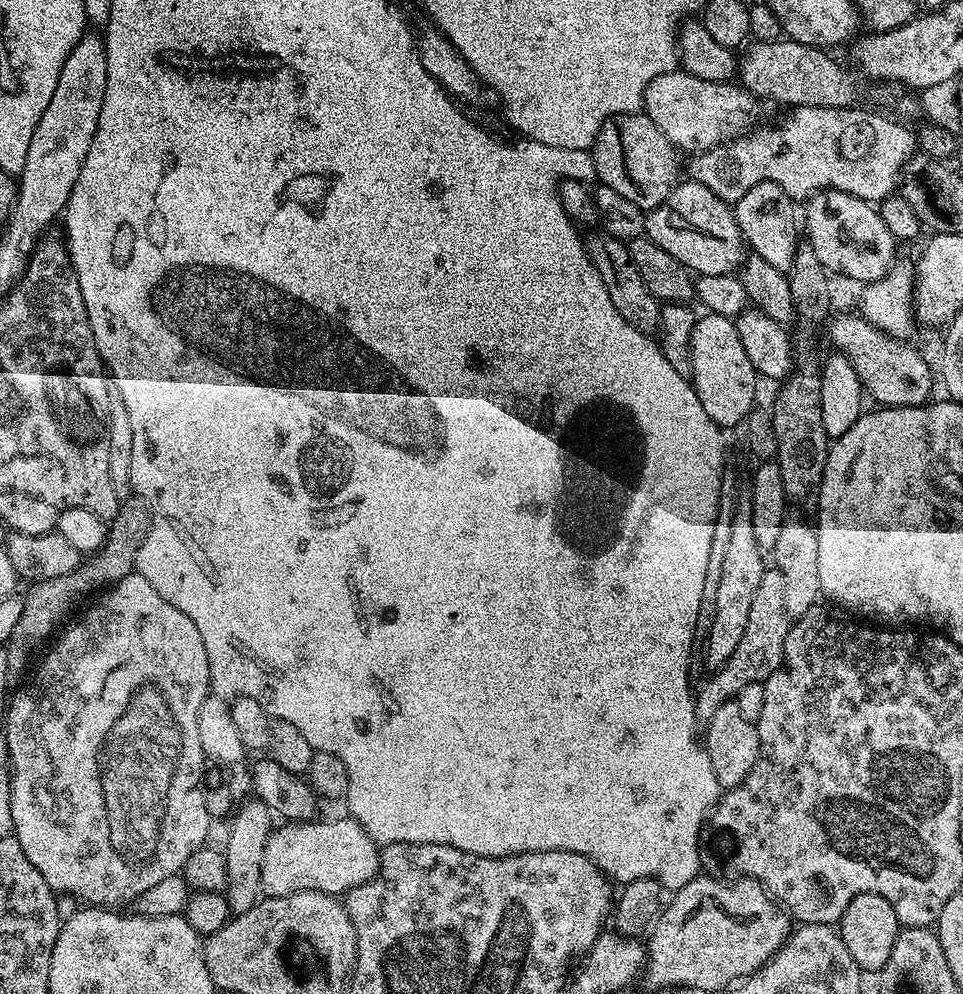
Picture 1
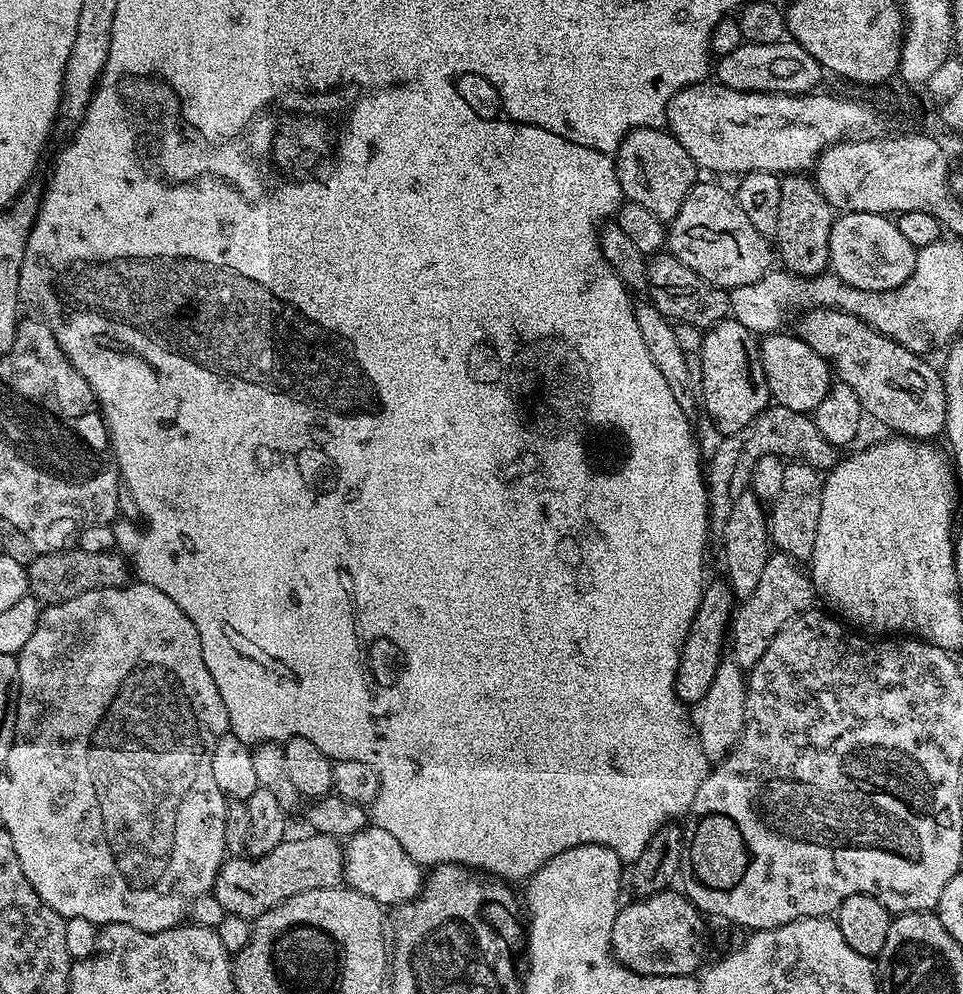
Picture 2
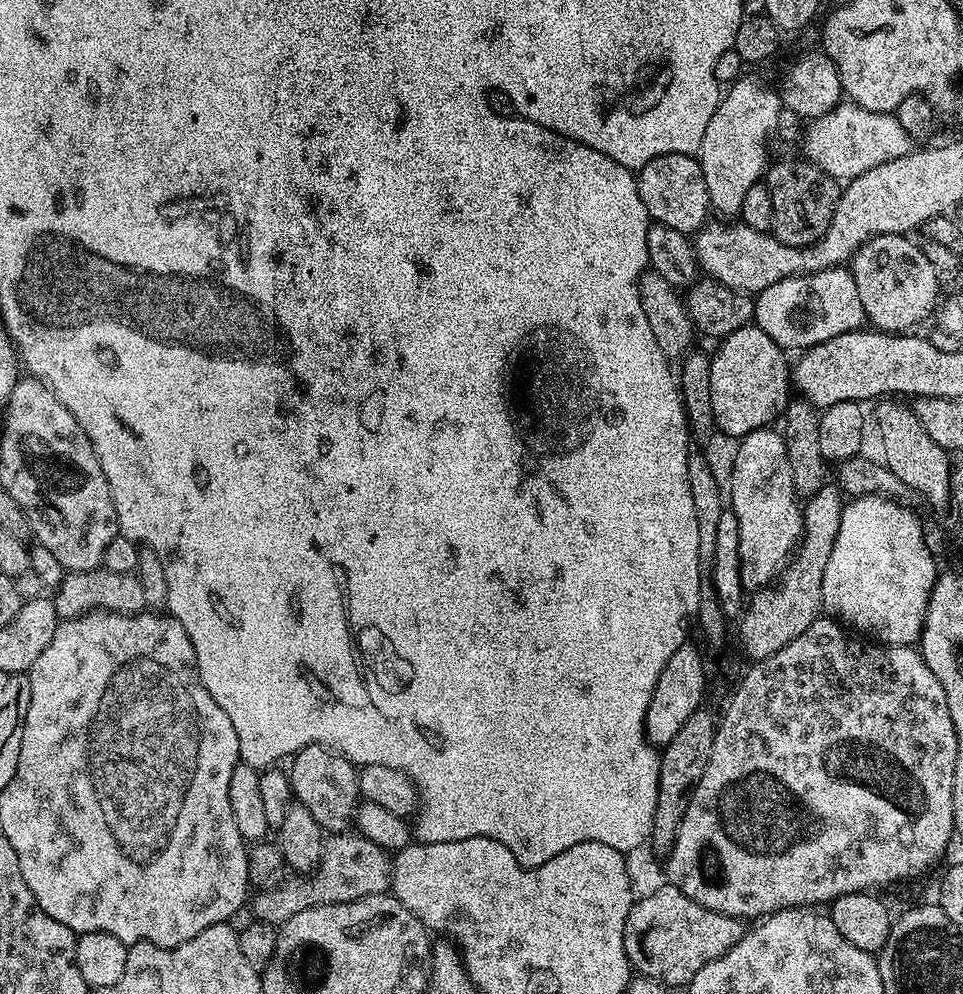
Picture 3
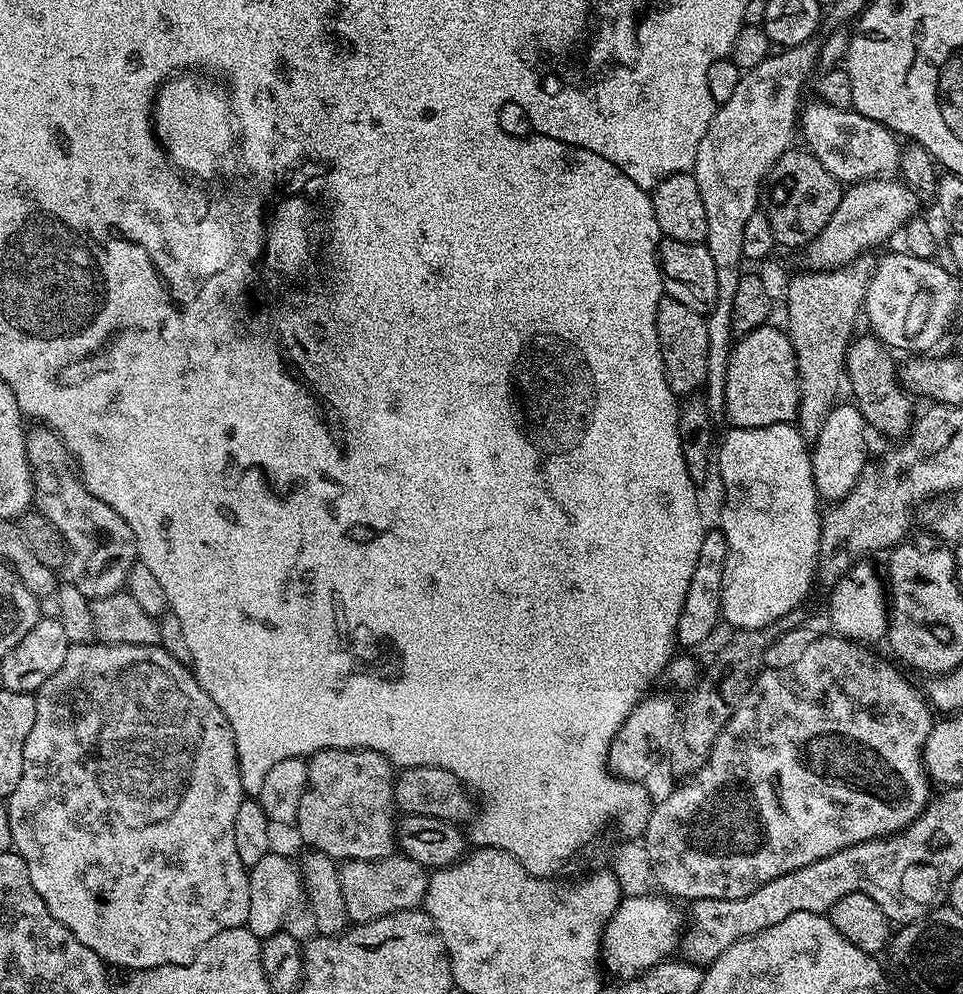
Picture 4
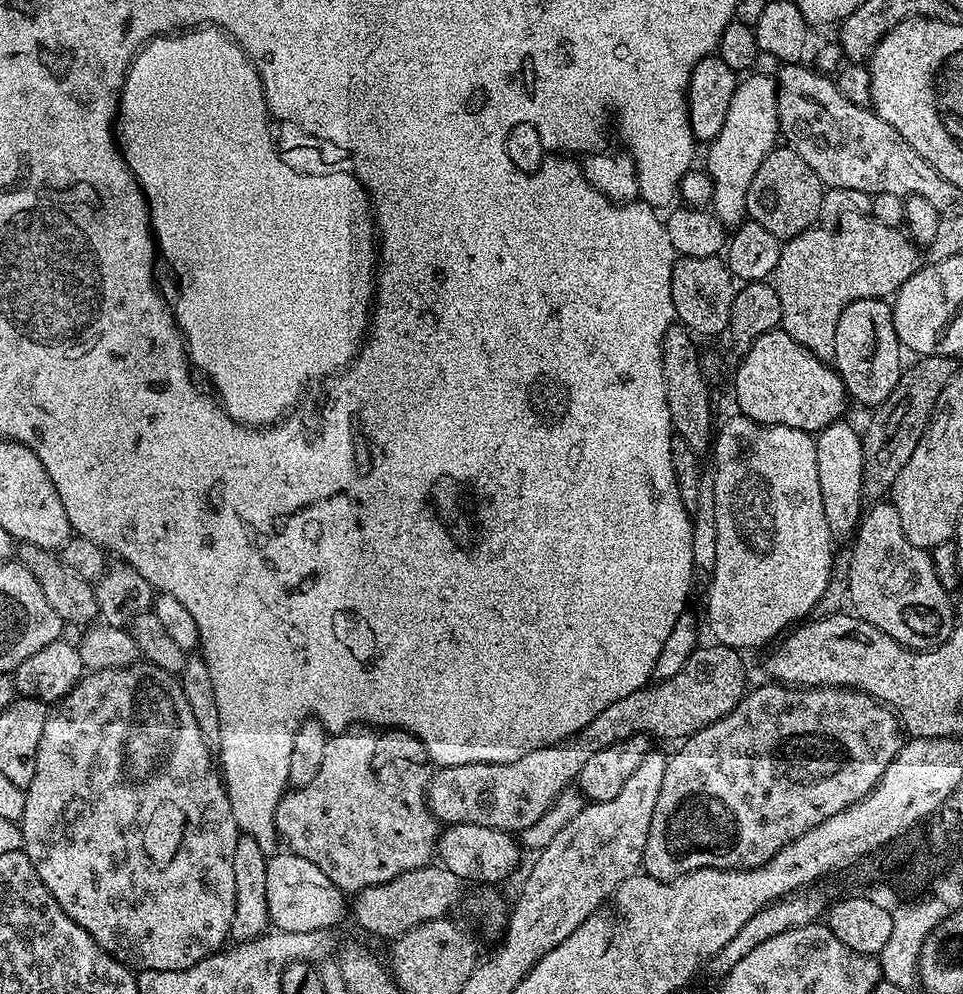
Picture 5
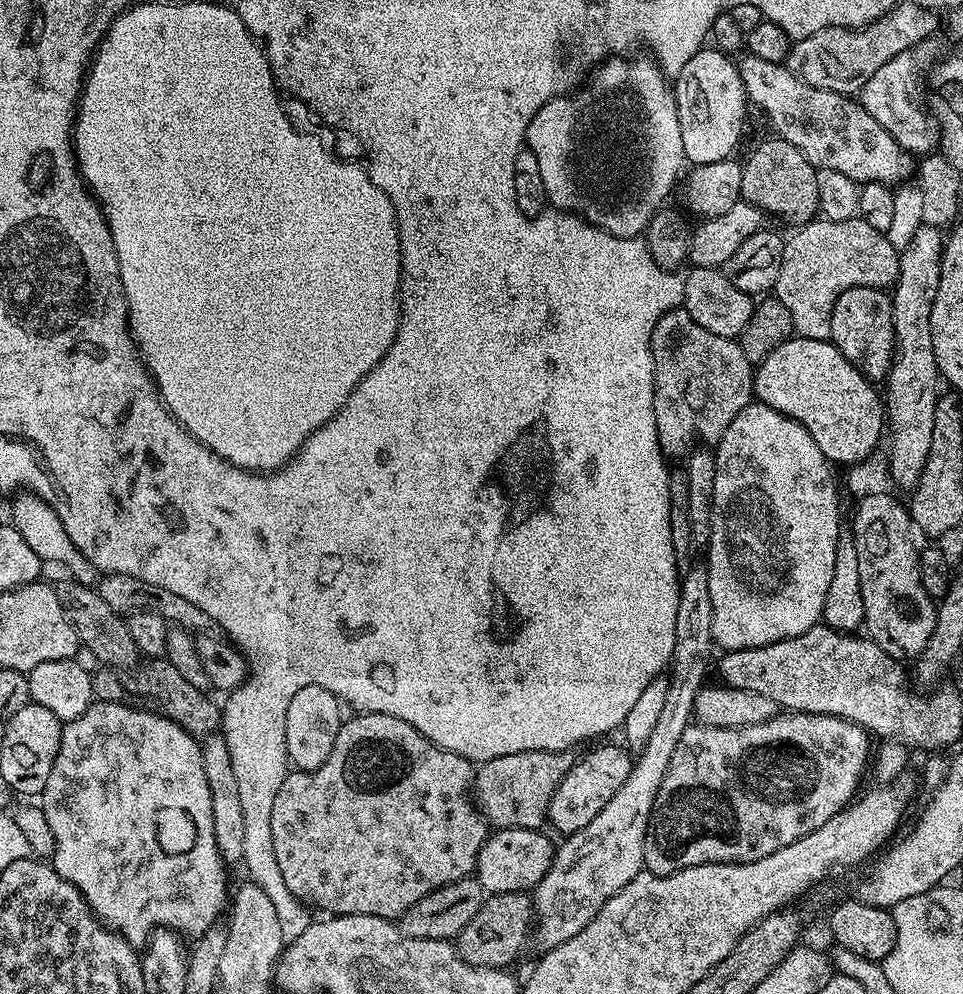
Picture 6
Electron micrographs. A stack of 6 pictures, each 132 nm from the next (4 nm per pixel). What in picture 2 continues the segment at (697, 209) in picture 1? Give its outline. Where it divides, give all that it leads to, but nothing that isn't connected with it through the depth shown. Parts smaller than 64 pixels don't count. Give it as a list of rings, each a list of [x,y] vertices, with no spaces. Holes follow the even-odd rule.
[[[698,182],[693,186],[686,202],[682,202],[682,210],[667,225],[666,248],[707,284],[725,290],[758,282],[774,264],[769,237],[754,230],[746,210],[738,206],[735,191],[720,184]]]

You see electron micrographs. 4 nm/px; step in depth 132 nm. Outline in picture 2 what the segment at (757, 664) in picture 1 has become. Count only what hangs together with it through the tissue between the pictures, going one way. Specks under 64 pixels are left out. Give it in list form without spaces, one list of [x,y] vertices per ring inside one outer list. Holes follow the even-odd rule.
[[[773,551],[768,557],[766,567],[762,570],[762,579],[754,589],[754,594],[743,597],[744,604],[735,609],[732,623],[730,625],[730,656],[731,659],[738,662],[738,666],[745,670],[750,670],[766,654],[772,639],[783,630],[794,617],[801,612],[809,611],[813,607],[812,596],[814,600],[814,589],[812,587],[812,577],[807,571],[802,569],[801,561],[794,559],[793,556],[787,556],[784,552]]]

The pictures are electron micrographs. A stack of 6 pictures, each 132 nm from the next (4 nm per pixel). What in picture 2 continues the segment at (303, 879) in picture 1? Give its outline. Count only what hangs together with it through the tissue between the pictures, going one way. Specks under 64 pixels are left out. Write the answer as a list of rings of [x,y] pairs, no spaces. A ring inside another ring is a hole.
[[[375,826],[364,828],[358,834],[347,837],[344,849],[343,883],[358,890],[385,906],[399,906],[412,901],[420,895],[425,873],[402,850],[398,838],[393,838],[387,830]]]

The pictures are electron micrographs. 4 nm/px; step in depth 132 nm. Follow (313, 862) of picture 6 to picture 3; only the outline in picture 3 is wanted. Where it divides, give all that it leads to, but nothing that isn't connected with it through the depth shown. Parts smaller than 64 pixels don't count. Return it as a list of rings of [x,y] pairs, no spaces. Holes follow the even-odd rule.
[[[308,744],[305,748],[301,748],[291,757],[290,764],[292,764],[290,779],[295,803],[306,806],[306,810],[314,814],[314,822],[318,822],[318,826],[324,829],[325,833],[349,831],[356,809],[362,800],[356,777],[357,765],[346,757],[331,752],[329,748],[323,748],[320,744]]]

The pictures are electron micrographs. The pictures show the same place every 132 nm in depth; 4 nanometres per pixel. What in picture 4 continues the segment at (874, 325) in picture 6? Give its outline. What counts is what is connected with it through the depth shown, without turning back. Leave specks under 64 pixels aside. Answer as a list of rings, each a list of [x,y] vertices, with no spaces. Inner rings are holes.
[[[871,334],[857,335],[848,345],[844,359],[846,384],[852,387],[856,409],[864,416],[865,425],[873,433],[881,432],[884,436],[903,438],[912,431],[914,411],[913,397],[902,390],[898,379],[898,364],[892,361],[893,353],[881,340]],[[892,355],[892,356],[891,356]],[[873,428],[873,429],[872,429]]]

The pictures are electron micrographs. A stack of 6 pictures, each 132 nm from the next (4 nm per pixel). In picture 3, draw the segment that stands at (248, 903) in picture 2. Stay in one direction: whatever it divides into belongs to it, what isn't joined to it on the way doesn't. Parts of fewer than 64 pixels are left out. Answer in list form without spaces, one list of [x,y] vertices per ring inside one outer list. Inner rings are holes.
[[[355,831],[337,832],[325,839],[324,853],[315,872],[307,878],[292,874],[272,888],[257,891],[251,897],[250,909],[255,919],[279,926],[294,918],[294,914],[319,904],[345,904],[387,893],[391,878],[392,861],[389,853]]]

